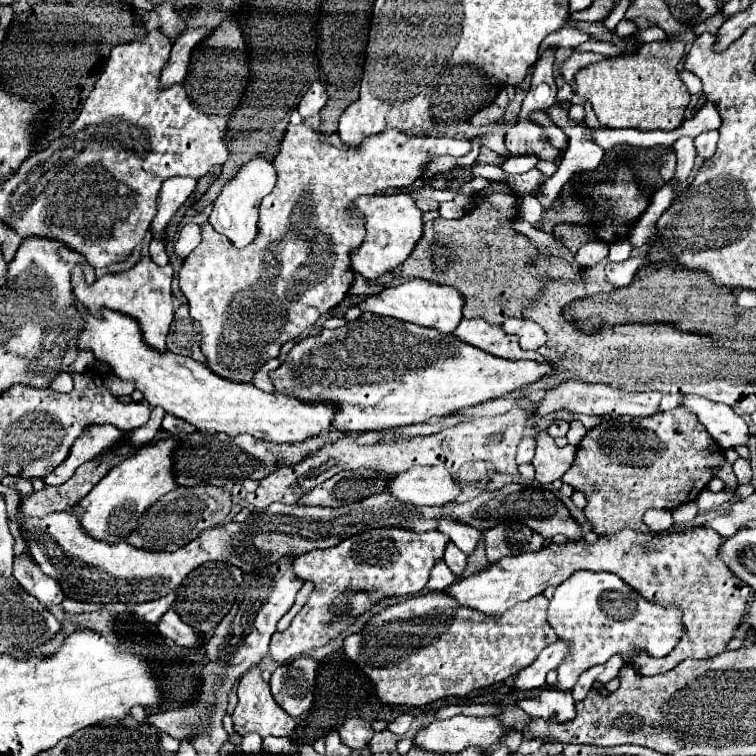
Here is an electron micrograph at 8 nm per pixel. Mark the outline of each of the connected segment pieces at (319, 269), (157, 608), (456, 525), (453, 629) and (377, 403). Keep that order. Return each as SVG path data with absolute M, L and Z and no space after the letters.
M305 124L289 126L281 142L281 150L273 162L277 170L277 184L259 210L257 238L249 246L237 250L223 234L215 232L209 224L203 224L199 246L183 260L177 274L179 288L189 302L191 316L201 324L201 352L205 354L211 372L217 372L217 376L231 382L253 382L255 372L267 360L277 358L287 340L301 336L345 298L353 282L349 252L355 244L363 242L363 216L359 216L353 208L353 202L359 196L383 194L389 188L407 188L421 178L433 156L447 154L459 158L469 154L469 150L469 140L413 138L399 130L369 136L361 150L339 150L319 142L319 134Z
M169 592L167 596L161 596L157 600L151 600L151 602L145 602L145 604L135 604L133 612L143 622L157 624L161 620L161 616L173 606L173 602L175 602L175 592Z
M439 518L439 530L445 532L451 542L463 550L465 554L473 554L477 544L479 544L479 530L467 526L467 524L461 524L461 522L451 522L447 518Z
M427 592L417 598L401 600L399 604L389 606L377 616L369 618L359 634L345 638L343 652L349 652L349 658L357 662L373 682L375 696L381 704L405 704L421 708L447 696L465 696L477 688L503 682L505 678L531 664L531 660L535 660L547 644L553 644L557 640L555 632L545 622L547 606L549 600L539 594L499 616L485 616L483 612L471 612L471 608L455 608L455 600L447 598L445 592Z
M365 312L347 326L323 330L317 336L303 338L293 346L287 360L275 372L271 372L271 378L277 386L277 392L281 394L301 398L305 402L329 400L337 404L339 410L335 414L333 428L347 432L367 432L451 416L481 402L517 392L529 384L539 382L541 378L553 376L553 372L553 364L541 364L535 360L505 360L467 344L453 334L445 336L435 328Z

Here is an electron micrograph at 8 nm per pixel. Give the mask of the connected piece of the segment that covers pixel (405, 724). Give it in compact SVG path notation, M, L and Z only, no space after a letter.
M401 714L395 722L387 724L387 730L393 732L393 734L397 734L397 736L403 736L403 734L409 730L411 722L413 722L413 716L411 716L411 714Z

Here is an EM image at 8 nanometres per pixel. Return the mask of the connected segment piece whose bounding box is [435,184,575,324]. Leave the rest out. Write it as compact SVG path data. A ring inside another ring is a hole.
M493 184L491 188L477 192L473 204L475 208L461 220L435 220L437 234L447 240L447 248L457 256L457 262L439 274L437 282L455 286L463 294L465 318L485 318L491 324L503 324L503 320L511 316L521 316L529 300L535 298L543 286L541 274L547 274L551 280L575 278L575 272L563 258L539 260L531 266L531 258L537 250L525 240L525 236L519 236L519 232L511 228L509 220L517 216L519 202L507 184Z

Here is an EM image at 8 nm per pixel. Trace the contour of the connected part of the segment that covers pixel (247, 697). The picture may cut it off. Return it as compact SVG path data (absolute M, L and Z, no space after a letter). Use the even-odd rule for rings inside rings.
M251 668L247 672L247 676L243 676L239 680L237 696L239 696L239 704L237 704L235 712L233 712L233 724L235 724L235 730L239 734L257 732L261 736L287 736L287 734L291 734L295 730L297 720L291 718L283 708L277 706L277 702L273 700L271 692L269 692L269 684L261 678L261 670Z

